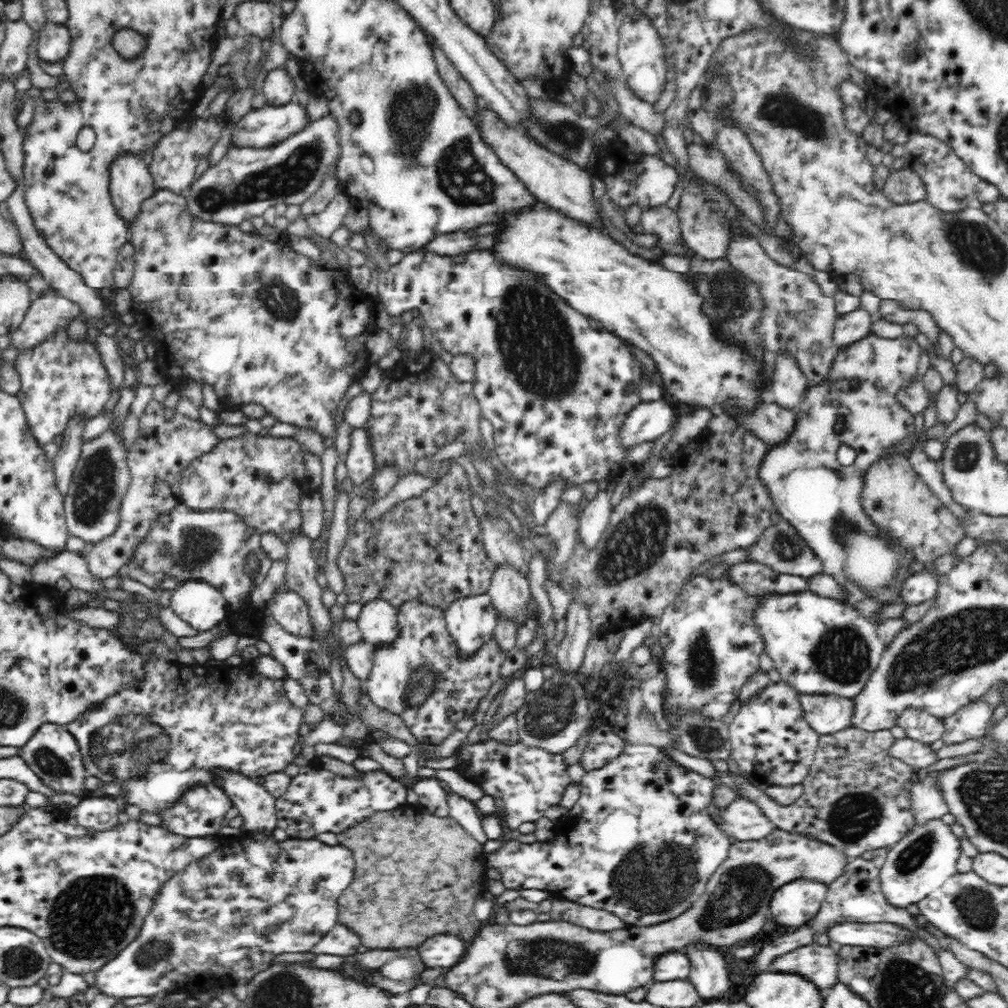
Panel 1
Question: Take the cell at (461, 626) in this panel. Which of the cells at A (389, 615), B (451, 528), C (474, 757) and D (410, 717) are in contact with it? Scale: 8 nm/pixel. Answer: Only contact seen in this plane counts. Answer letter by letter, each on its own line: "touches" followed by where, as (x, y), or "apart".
A: apart
B: touches (462, 596)
C: apart
D: touches (457, 642)

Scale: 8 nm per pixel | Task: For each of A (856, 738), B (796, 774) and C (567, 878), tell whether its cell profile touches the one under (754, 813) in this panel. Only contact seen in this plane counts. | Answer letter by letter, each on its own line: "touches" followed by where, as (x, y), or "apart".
A: touches (761, 809)
B: apart
C: touches (722, 829)

